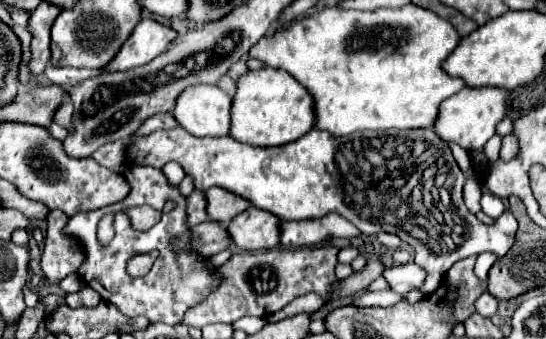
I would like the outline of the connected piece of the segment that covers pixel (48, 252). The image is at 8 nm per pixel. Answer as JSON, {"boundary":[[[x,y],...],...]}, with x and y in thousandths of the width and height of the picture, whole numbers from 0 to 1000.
{"boundary":[[[92,622],[84,640],[88,681],[77,740],[77,799],[92,835],[106,835],[121,811],[136,805],[154,764],[154,752],[139,740],[114,687],[121,652],[125,640],[114,622]]]}

